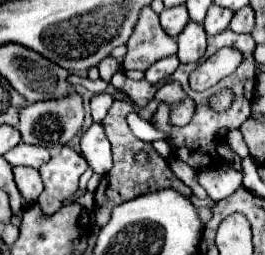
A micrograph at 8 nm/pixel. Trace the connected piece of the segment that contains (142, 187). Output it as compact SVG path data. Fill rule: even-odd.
M115 99L113 105L111 105L111 109L109 109L109 113L107 113L107 117L101 121L101 125L103 125L103 129L105 129L105 135L107 135L107 139L111 141L111 147L113 147L113 169L107 173L107 177L109 177L107 189L95 193L95 217L97 217L97 225L99 225L99 227L103 227L103 225L109 221L109 215L111 215L111 209L113 209L113 207L117 207L117 205L121 205L121 203L125 203L125 201L131 201L133 197L139 197L139 195L143 195L143 193L159 191L159 189L167 189L167 187L175 187L175 189L179 189L181 193L191 195L191 189L189 189L183 181L179 181L179 179L173 175L173 171L169 169L169 163L151 147L151 143L141 141L141 139L137 139L137 137L131 133L129 125L127 125L127 115L129 115L131 111L135 111L141 119L151 121L153 113L157 111L157 105L151 103L151 105L147 105L147 107L137 107L137 105L131 103L131 101ZM137 151L145 151L145 153L149 155L149 165L141 167L141 165L135 163L135 153L137 153Z

